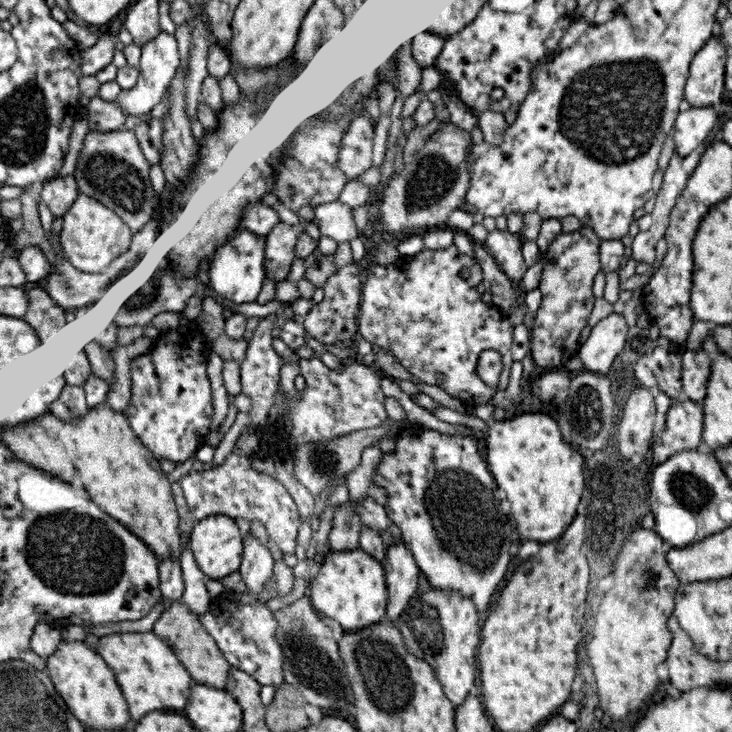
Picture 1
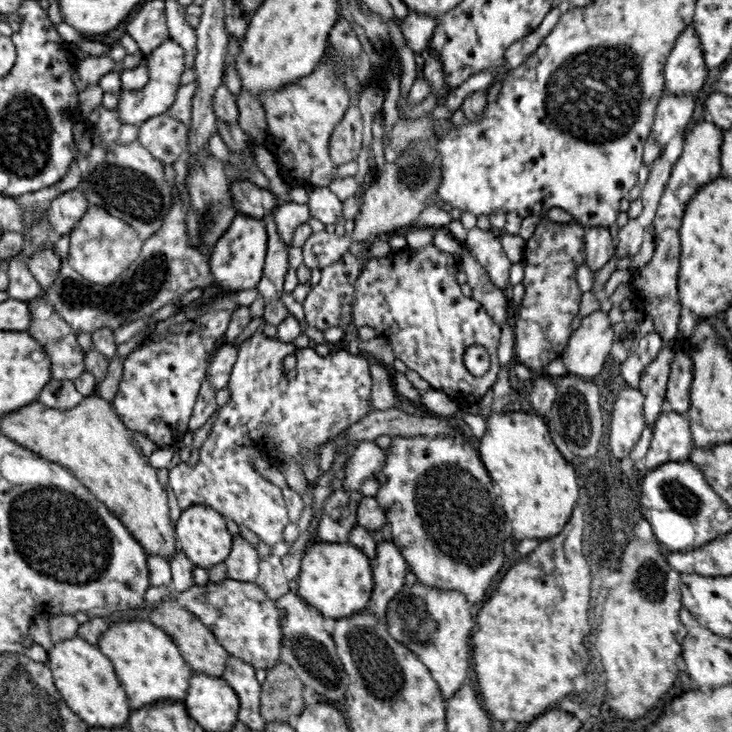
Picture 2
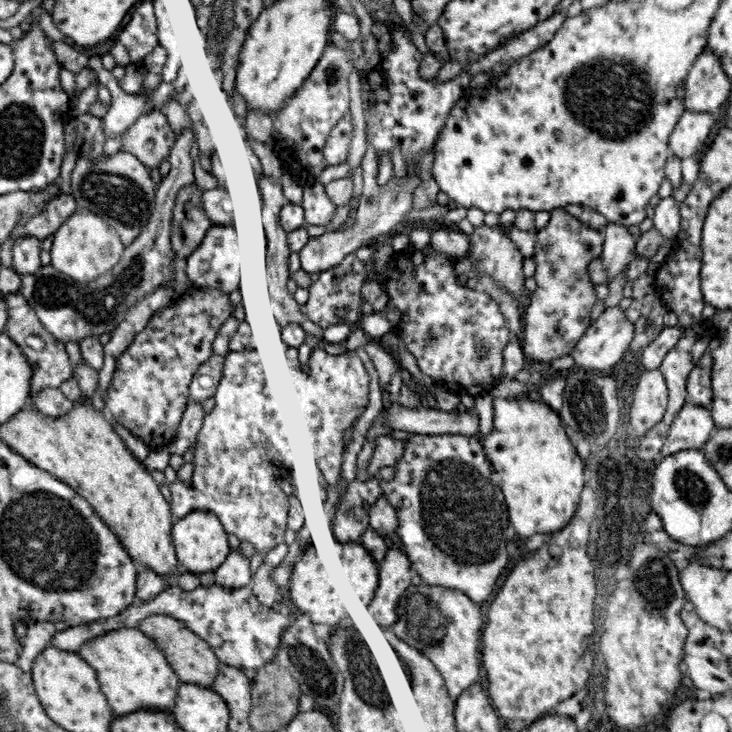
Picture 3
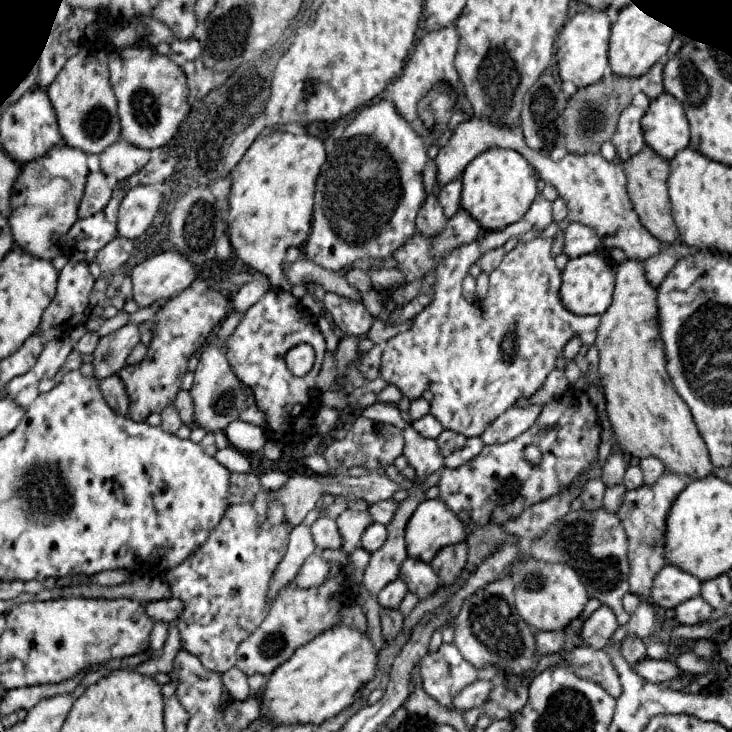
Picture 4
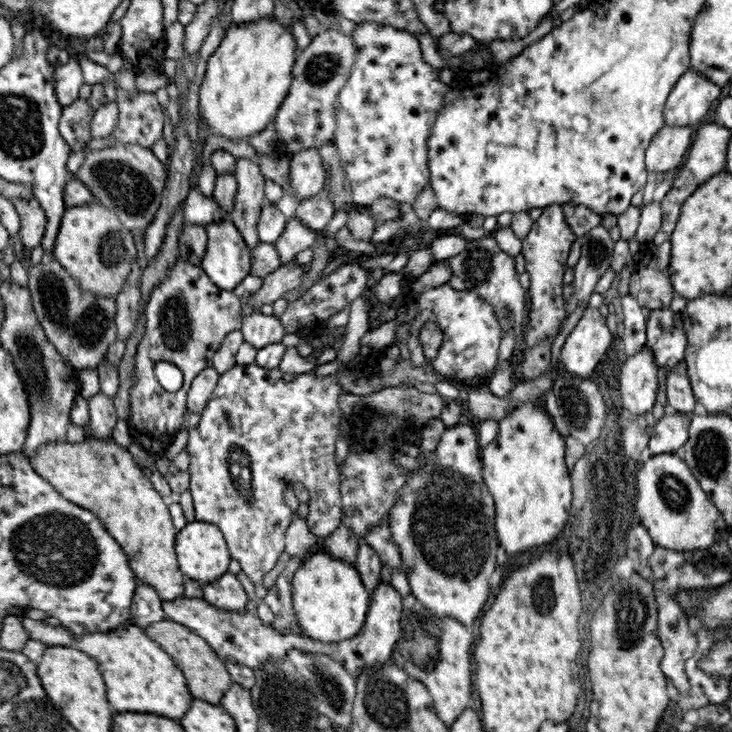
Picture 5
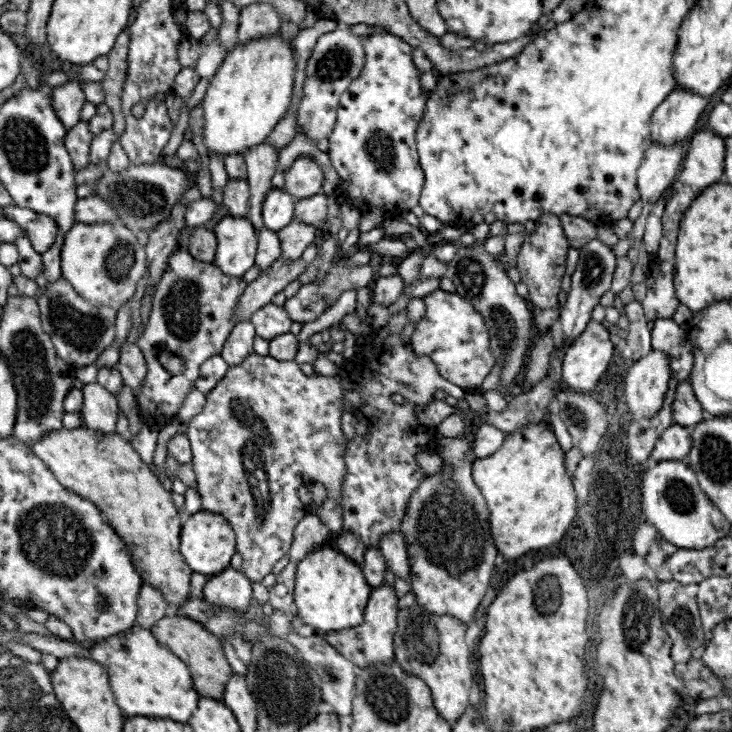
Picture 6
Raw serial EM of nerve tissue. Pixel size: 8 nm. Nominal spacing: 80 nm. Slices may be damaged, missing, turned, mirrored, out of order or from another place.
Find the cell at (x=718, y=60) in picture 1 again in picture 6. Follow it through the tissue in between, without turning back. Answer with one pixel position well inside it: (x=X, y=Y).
(x=675, y=119)

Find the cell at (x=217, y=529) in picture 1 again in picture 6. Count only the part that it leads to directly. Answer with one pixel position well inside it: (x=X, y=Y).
(x=206, y=541)

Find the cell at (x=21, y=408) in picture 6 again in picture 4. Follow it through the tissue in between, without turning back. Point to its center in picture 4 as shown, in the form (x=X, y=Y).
(x=643, y=512)

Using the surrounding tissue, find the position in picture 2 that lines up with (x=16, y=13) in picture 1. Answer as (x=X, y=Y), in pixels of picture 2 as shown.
(x=16, y=17)

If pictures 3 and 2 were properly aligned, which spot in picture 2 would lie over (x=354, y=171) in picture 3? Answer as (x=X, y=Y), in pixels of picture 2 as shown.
(x=353, y=176)

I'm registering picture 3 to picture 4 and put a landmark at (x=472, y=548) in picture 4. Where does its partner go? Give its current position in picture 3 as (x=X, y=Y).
(x=176, y=257)

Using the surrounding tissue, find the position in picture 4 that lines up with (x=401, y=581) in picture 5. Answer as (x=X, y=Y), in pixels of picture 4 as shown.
(x=431, y=164)

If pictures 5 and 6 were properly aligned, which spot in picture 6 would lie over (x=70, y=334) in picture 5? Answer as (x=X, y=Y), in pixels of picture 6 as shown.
(x=72, y=331)

